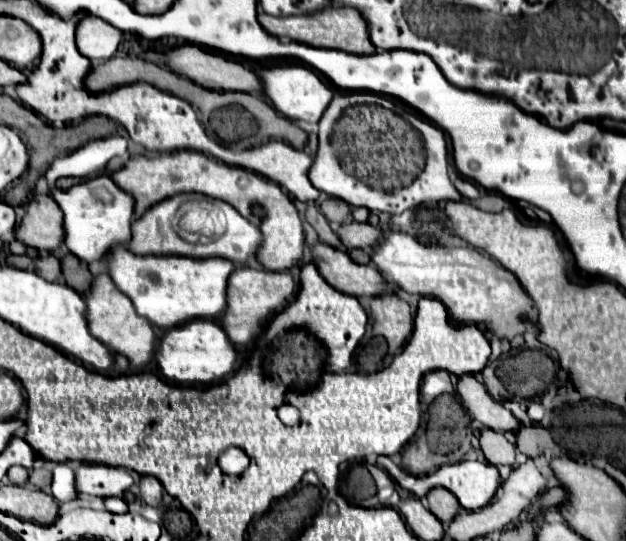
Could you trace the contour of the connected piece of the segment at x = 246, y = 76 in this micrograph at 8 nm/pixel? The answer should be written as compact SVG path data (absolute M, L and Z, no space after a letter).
M192 44L180 46L176 50L166 52L166 58L168 58L168 64L172 68L176 68L178 74L190 78L192 82L196 82L196 84L200 84L204 88L248 92L248 94L258 94L258 96L262 96L262 92L264 92L258 74L254 74L252 70L246 70L242 64L238 64L234 60L228 60L224 56L218 56L218 54L210 54L210 52L206 52L206 50L198 48L198 46L192 46Z

